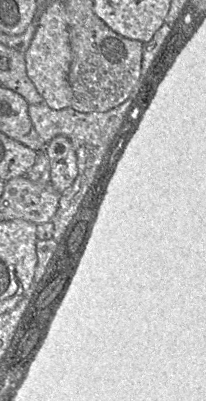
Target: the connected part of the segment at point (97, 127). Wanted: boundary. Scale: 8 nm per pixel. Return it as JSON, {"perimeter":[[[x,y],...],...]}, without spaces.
{"perimeter":[[[164,22],[151,40],[143,42],[140,77],[134,85],[129,97],[117,107],[106,112],[84,113],[76,111],[71,106],[55,110],[50,108],[44,101],[42,103],[28,105],[29,117],[42,141],[48,144],[48,142],[58,135],[66,136],[70,140],[77,156],[77,176],[70,187],[61,194],[58,209],[50,220],[54,226],[51,237],[52,239],[56,241],[60,239],[73,214],[75,213],[78,204],[92,181],[94,173],[101,162],[106,149],[120,127],[126,110],[140,90],[152,60],[162,45],[169,30],[170,25]]]}

